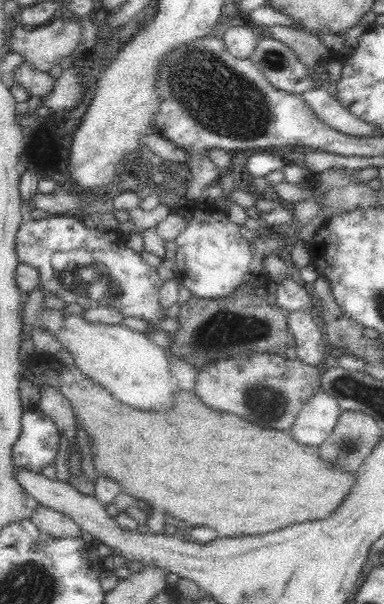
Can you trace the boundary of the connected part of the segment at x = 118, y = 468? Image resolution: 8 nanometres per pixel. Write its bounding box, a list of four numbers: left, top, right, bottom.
[27,356,357,538]

